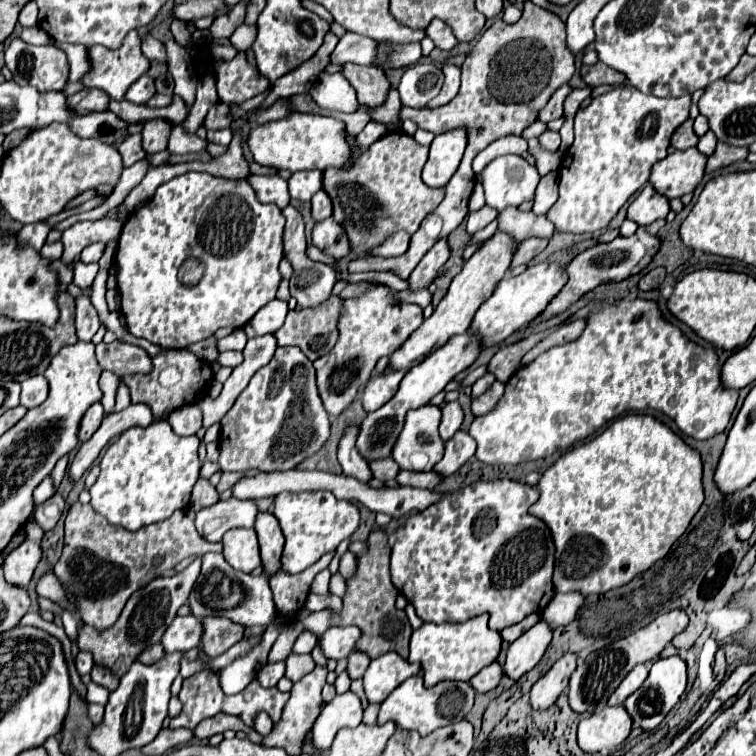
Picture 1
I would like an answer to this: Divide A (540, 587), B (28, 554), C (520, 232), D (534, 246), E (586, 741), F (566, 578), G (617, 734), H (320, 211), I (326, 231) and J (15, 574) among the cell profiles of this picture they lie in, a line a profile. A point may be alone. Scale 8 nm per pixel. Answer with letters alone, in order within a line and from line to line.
A
B J
C
D
E G
F
H
I

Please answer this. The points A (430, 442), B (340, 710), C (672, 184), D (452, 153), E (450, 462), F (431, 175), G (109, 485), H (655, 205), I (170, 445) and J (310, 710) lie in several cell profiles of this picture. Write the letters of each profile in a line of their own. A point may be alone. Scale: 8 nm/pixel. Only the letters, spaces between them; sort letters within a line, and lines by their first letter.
A
B
C
D F
E
G I
H
J

